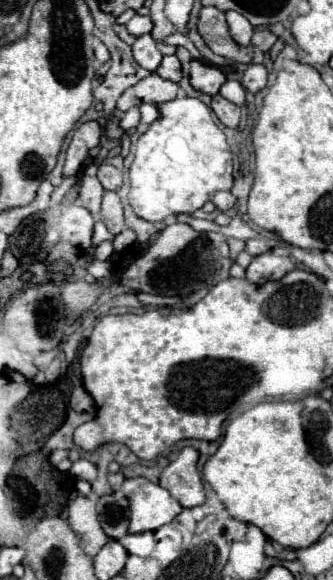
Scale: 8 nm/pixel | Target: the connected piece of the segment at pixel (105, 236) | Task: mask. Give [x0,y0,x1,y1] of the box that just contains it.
[92,222,114,244]

